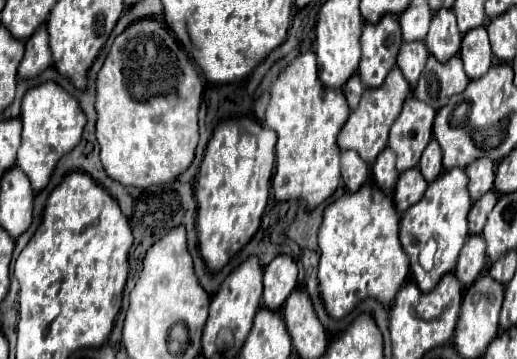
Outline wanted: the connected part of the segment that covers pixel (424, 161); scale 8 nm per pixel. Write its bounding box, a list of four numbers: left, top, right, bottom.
[420,139,442,183]

